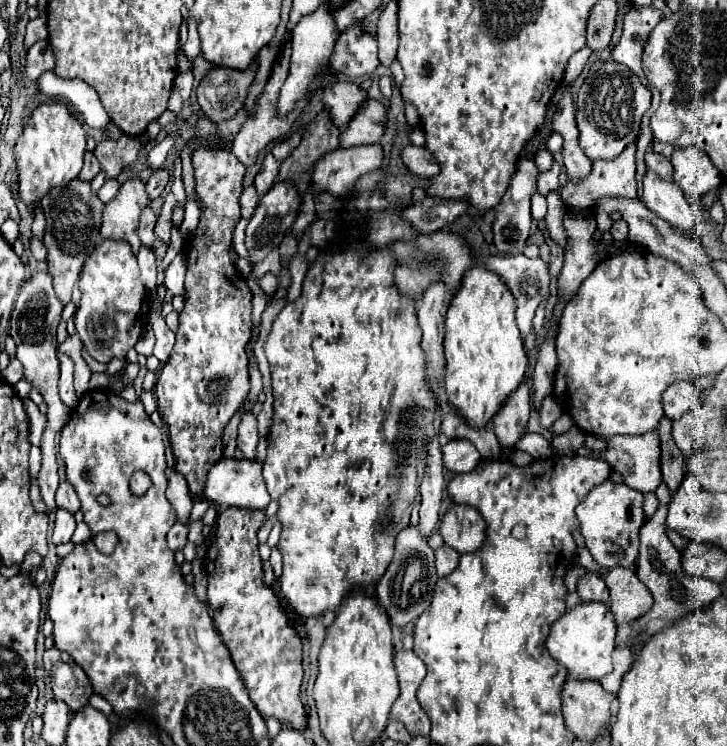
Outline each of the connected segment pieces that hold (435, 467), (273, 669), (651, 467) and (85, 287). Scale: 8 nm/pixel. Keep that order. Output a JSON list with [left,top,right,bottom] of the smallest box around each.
[[418,434,444,538],[204,508,308,730],[602,430,662,492],[74,240,146,362]]

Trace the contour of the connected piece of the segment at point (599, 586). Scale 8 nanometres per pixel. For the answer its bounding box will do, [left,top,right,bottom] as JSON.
[578,572,610,604]

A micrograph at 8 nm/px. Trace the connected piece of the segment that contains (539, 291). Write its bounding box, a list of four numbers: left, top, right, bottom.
[484,254,550,336]

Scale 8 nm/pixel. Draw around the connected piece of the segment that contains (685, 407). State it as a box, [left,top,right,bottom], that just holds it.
[662,382,704,420]

